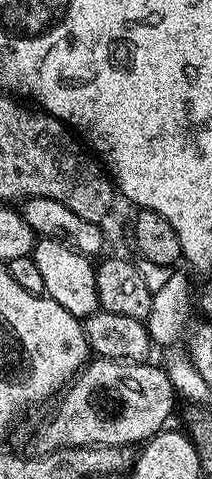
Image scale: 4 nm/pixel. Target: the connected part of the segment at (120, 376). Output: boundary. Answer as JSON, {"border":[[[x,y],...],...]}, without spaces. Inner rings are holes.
{"border":[[[93,359],[60,394],[53,414],[33,433],[38,454],[84,445],[137,447],[170,424],[175,394],[160,364]],[[61,401],[61,402],[60,402]]]}

